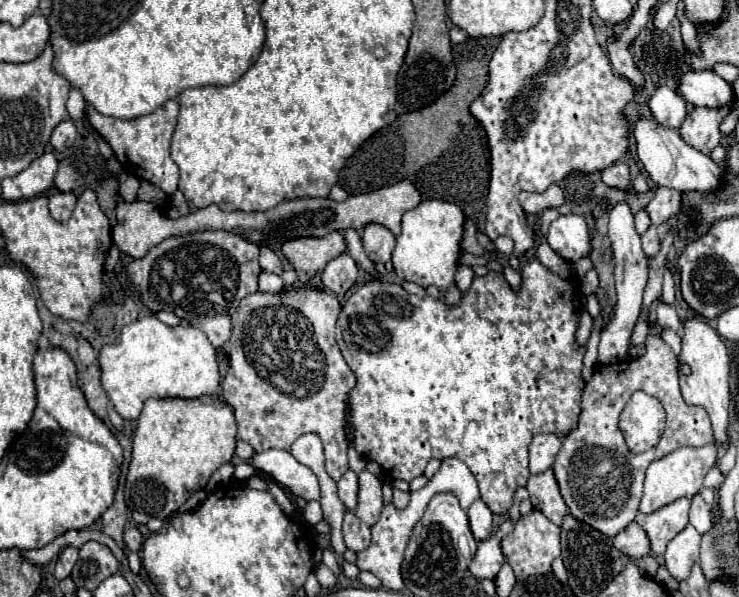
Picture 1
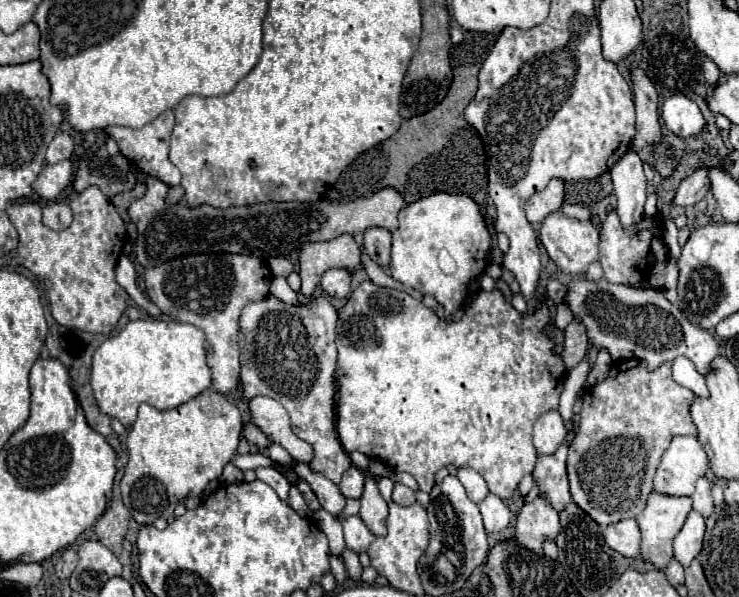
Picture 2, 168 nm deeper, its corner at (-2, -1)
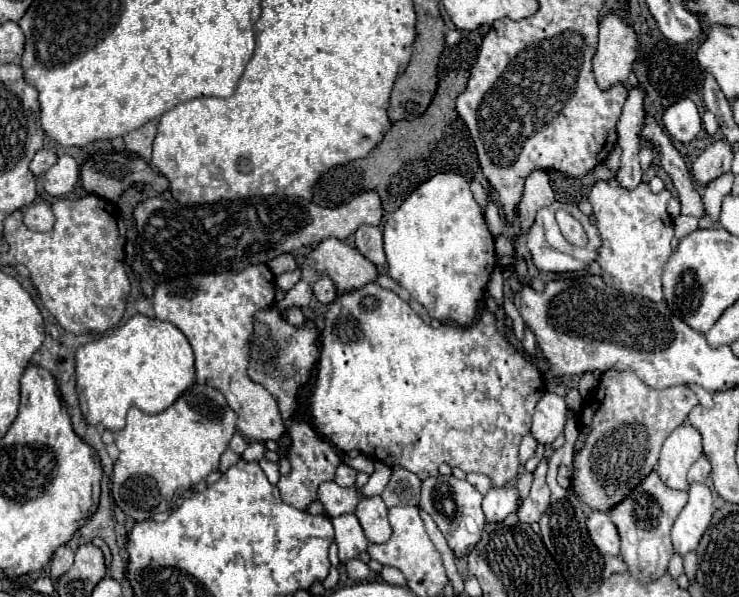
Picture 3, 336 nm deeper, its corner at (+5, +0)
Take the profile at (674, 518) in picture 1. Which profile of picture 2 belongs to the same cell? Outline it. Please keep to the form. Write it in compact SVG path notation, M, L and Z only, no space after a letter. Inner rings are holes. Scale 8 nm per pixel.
M652 492L648 496L648 504L646 504L644 512L636 518L640 532L642 532L642 556L646 560L650 560L658 570L664 570L668 566L668 562L672 560L672 542L674 542L676 534L682 530L682 524L686 520L686 516L690 514L690 510L692 510L690 498L664 496L664 494Z

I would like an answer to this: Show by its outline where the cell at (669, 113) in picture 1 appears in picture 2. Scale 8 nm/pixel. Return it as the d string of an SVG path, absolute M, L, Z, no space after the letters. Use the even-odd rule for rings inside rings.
M676 94L676 96L670 96L664 100L662 120L664 120L666 128L680 138L698 134L706 124L696 102L692 102L684 94Z

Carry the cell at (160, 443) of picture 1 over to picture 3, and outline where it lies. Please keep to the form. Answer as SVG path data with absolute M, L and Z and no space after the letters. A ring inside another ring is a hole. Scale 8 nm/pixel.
M193 383L169 409L159 415L147 415L137 407L131 407L127 413L127 425L115 437L115 445L119 449L111 483L111 495L115 505L135 521L145 521L151 519L155 513L167 511L175 499L175 493L187 491L191 485L197 485L219 467L219 457L227 449L235 431L235 411L227 405L223 393L209 385Z

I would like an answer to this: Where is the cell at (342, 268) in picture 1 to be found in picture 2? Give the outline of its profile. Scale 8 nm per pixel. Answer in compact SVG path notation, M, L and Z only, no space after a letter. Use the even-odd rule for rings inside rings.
M332 268L330 270L330 296L332 298L346 298L350 294L350 272Z

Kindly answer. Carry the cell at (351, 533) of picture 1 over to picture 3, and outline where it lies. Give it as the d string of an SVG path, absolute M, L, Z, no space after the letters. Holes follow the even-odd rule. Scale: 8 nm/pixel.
M353 513L333 517L333 527L335 527L335 543L339 545L341 563L359 557L359 553L363 553L369 547L361 523Z

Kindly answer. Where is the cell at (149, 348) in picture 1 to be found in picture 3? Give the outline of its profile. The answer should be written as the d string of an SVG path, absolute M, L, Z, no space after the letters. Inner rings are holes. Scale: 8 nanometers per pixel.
M135 315L125 325L75 351L81 413L89 425L103 425L117 433L125 427L129 407L139 407L147 415L157 415L173 405L195 379L193 363L193 349L187 337L173 323Z

